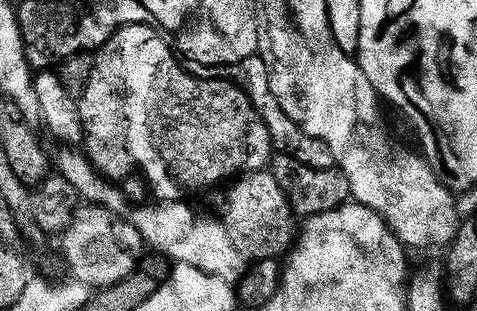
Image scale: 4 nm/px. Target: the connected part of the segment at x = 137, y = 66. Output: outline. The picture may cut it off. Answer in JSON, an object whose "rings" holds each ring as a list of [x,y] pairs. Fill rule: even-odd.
{"rings":[[[147,22],[142,23],[131,23],[130,25],[126,25],[125,27],[118,27],[115,31],[112,32],[112,36],[108,38],[101,47],[96,48],[94,52],[95,59],[93,61],[93,71],[90,73],[90,79],[86,82],[85,91],[78,98],[78,102],[80,105],[80,124],[82,125],[82,129],[84,130],[82,136],[82,147],[88,156],[89,163],[92,164],[93,167],[96,168],[97,171],[100,172],[101,175],[104,176],[105,179],[109,181],[121,181],[126,176],[133,174],[137,170],[138,167],[148,167],[148,173],[146,172],[147,182],[151,185],[151,194],[155,200],[159,202],[179,202],[185,200],[190,193],[196,193],[198,191],[202,191],[214,184],[216,184],[219,179],[224,179],[223,181],[231,180],[233,177],[239,176],[241,173],[247,173],[249,171],[263,171],[265,168],[269,166],[270,160],[274,154],[274,148],[272,146],[272,138],[270,137],[270,133],[266,129],[266,125],[262,121],[262,117],[258,114],[258,112],[254,109],[254,105],[249,103],[247,95],[245,95],[243,89],[241,87],[237,87],[235,83],[232,82],[231,79],[227,77],[221,77],[221,79],[195,79],[194,76],[191,75],[188,71],[183,71],[180,68],[181,60],[178,58],[177,52],[173,50],[170,46],[169,40],[165,38],[163,34],[155,26],[149,25]]]}

